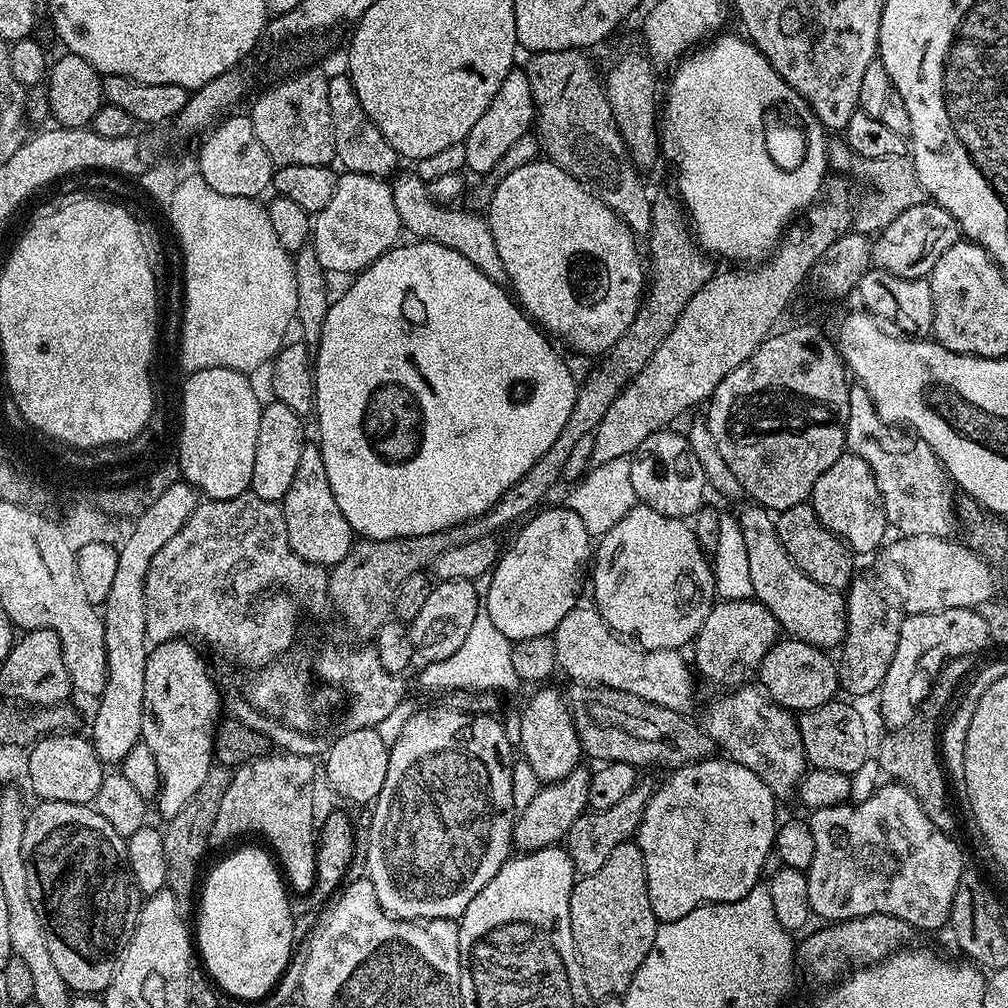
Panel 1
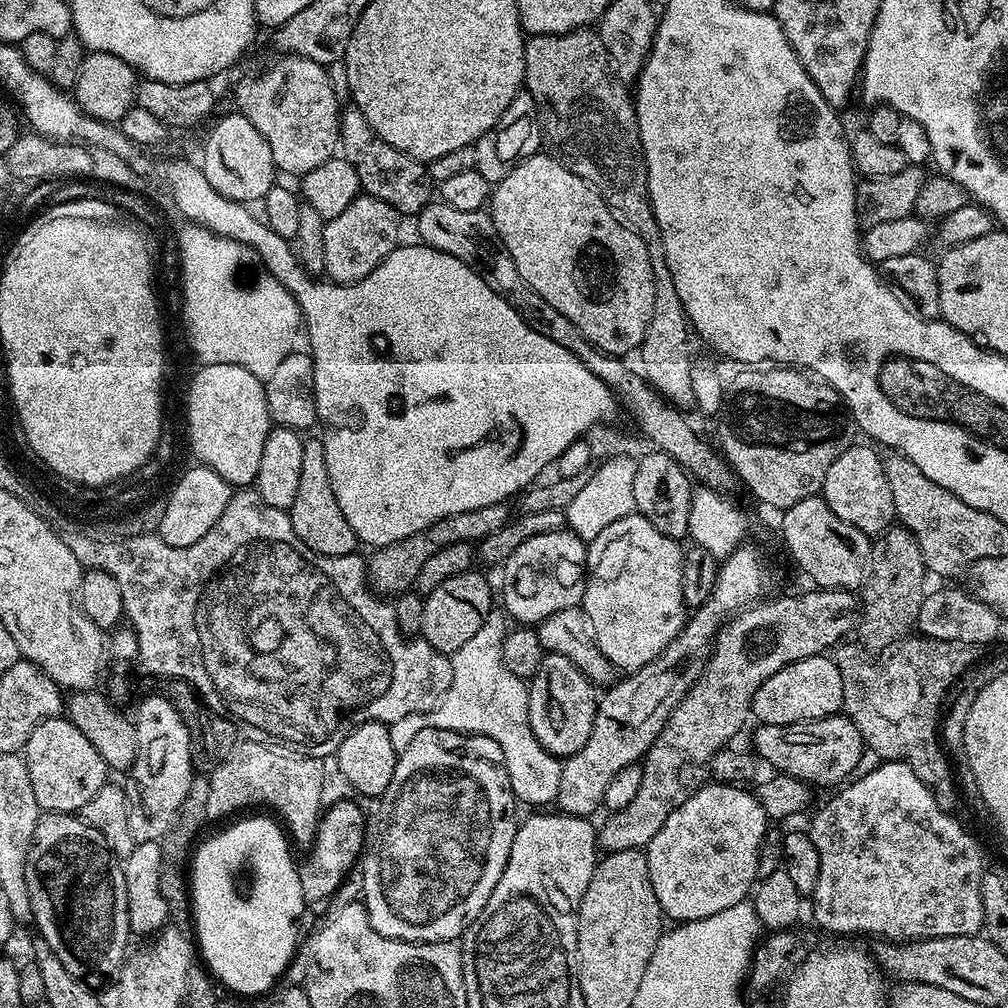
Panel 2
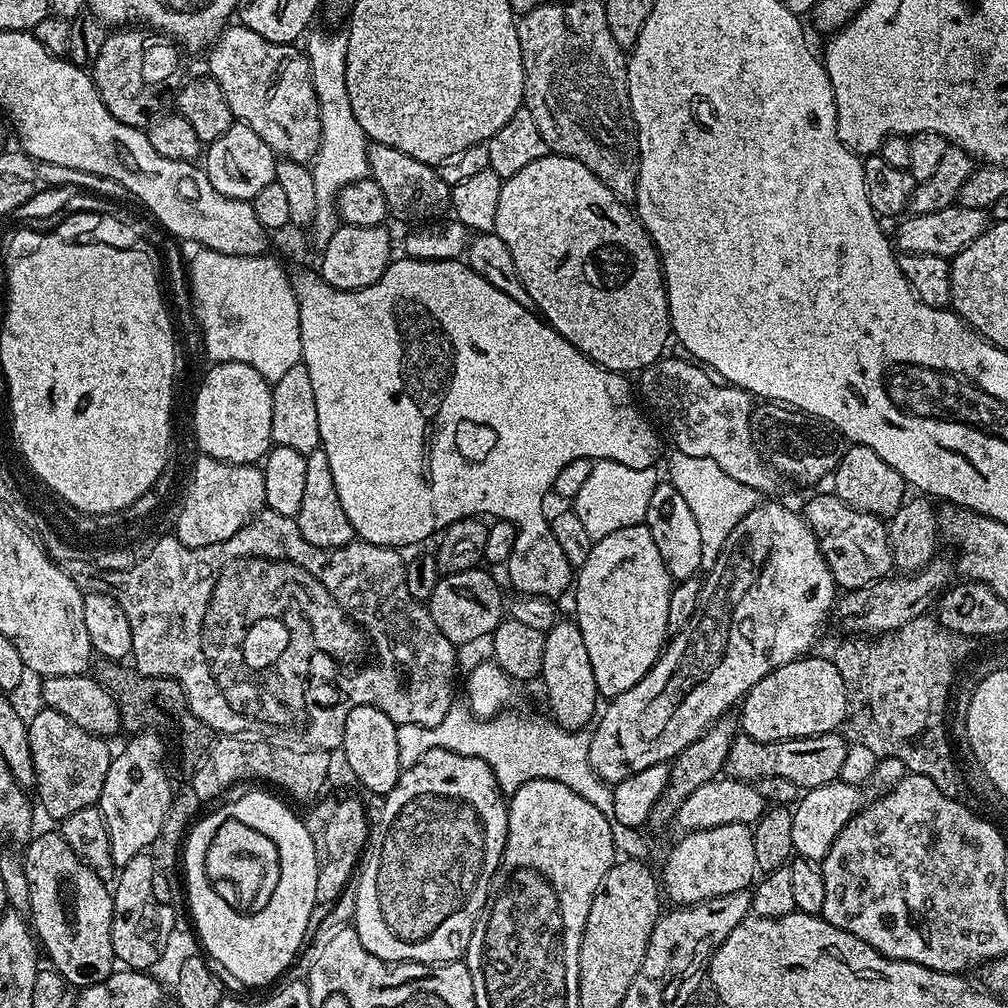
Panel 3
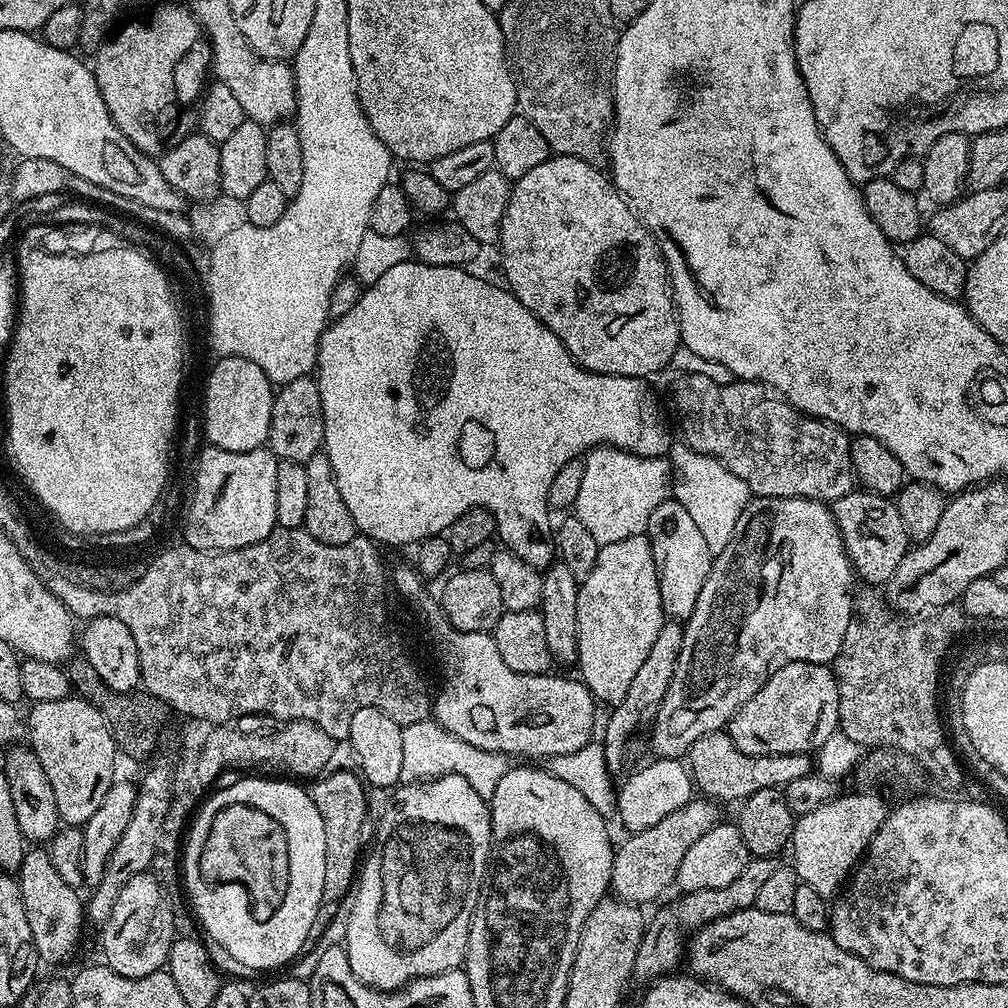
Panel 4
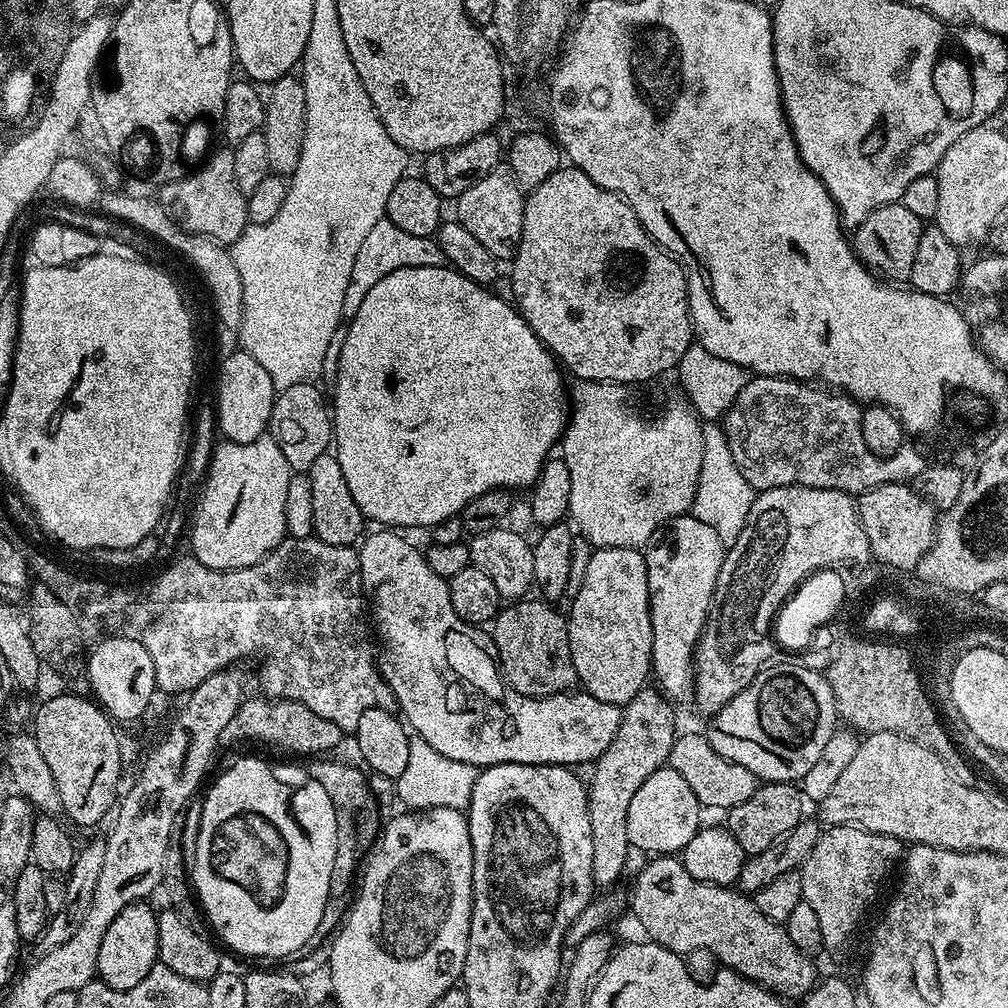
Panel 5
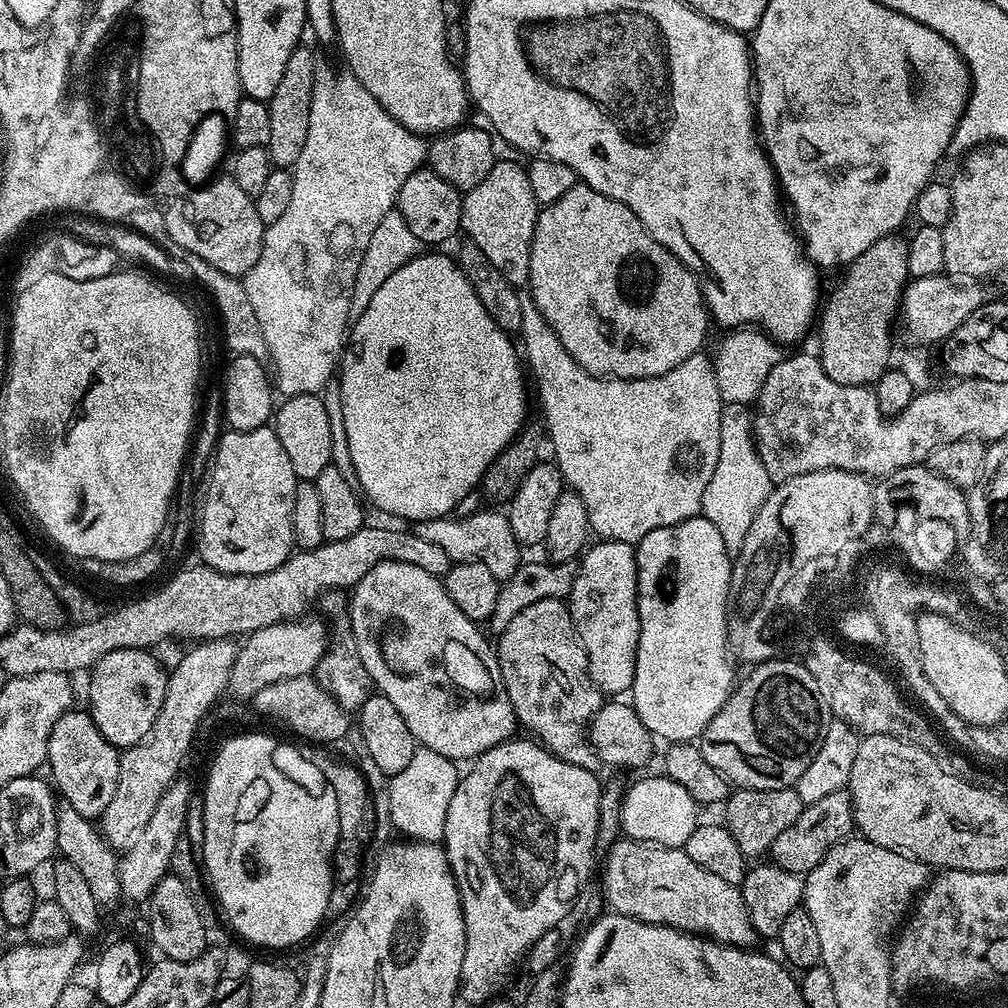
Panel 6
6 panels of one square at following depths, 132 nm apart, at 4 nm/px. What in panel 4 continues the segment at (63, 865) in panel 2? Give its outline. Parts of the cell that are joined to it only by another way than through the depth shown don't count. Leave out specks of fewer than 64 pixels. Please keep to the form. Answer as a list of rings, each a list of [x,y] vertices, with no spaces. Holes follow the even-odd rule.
[[[30,850],[26,858],[22,858],[18,879],[37,957],[52,964],[62,963],[79,946],[86,925],[86,904],[83,899],[80,901],[81,893],[62,882],[58,870],[54,870],[54,862],[50,862],[44,850]]]

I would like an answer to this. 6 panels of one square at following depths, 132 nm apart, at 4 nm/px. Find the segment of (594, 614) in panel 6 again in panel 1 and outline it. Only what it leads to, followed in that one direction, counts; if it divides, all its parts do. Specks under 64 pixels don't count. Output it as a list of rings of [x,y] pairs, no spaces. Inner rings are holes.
[[[637,503],[636,507],[630,510],[630,514],[626,514],[626,518],[622,518],[622,522],[618,522],[618,526],[610,529],[605,536],[599,537],[594,548],[594,559],[590,564],[590,580],[591,576],[592,596],[596,599],[594,601],[596,611],[612,627],[617,636],[627,638],[645,650],[666,650],[667,648],[680,650],[685,647],[683,644],[691,645],[702,630],[702,622],[706,622],[706,614],[710,614],[713,604],[718,600],[710,560],[702,546],[699,545],[698,538],[695,537],[693,525],[687,519],[678,516],[658,514],[658,510],[650,510],[650,506],[642,503]]]

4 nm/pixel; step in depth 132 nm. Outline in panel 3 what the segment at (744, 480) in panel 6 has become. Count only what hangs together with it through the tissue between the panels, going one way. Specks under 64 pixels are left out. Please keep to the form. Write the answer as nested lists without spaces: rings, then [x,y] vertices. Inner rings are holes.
[[[673,451],[668,460],[667,479],[686,498],[686,506],[694,514],[694,522],[698,522],[698,534],[702,537],[701,569],[707,570],[714,566],[722,546],[726,546],[726,538],[730,538],[730,530],[750,514],[757,504],[761,503],[761,493],[750,486],[742,486],[735,478],[730,478],[718,462],[710,458],[694,458],[690,454]]]

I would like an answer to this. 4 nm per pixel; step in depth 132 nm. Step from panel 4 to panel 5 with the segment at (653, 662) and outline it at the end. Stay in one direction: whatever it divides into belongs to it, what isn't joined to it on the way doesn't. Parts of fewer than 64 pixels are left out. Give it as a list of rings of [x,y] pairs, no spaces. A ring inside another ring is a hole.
[[[646,686],[629,704],[623,705],[620,714],[620,725],[617,733],[614,734],[610,746],[600,757],[594,761],[592,772],[592,781],[587,781],[588,790],[588,813],[590,814],[590,842],[594,845],[594,866],[592,867],[592,883],[597,889],[608,890],[613,887],[612,884],[624,872],[624,867],[628,864],[628,852],[630,845],[628,835],[626,834],[626,814],[630,814],[630,801],[638,791],[638,786],[654,774],[654,770],[665,767],[668,763],[668,755],[674,746],[678,735],[676,728],[676,716],[672,713],[673,705],[667,696],[655,687]]]

